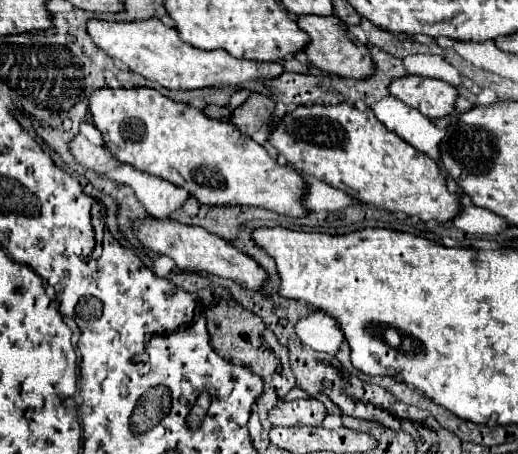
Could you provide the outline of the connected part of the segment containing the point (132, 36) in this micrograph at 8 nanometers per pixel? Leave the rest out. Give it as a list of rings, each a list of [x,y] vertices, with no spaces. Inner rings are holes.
[[[160,18],[138,20],[138,22],[88,22],[90,38],[114,60],[128,66],[132,72],[158,82],[168,90],[198,90],[198,88],[222,88],[240,86],[252,80],[272,80],[278,78],[284,68],[278,62],[250,62],[238,60],[226,50],[200,50],[182,42],[174,26],[164,24]]]

